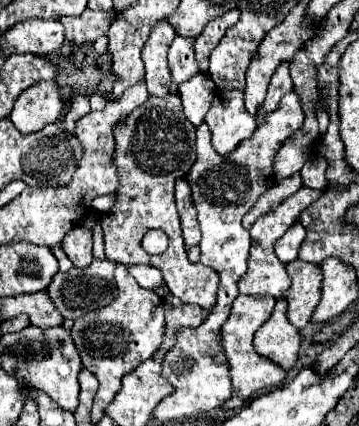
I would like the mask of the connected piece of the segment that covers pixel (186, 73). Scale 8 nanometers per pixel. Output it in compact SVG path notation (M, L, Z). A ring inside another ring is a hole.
M176 36L170 46L170 52L168 52L168 62L170 62L170 70L172 70L170 92L176 94L176 88L180 82L198 74L198 64L194 60L194 40Z

